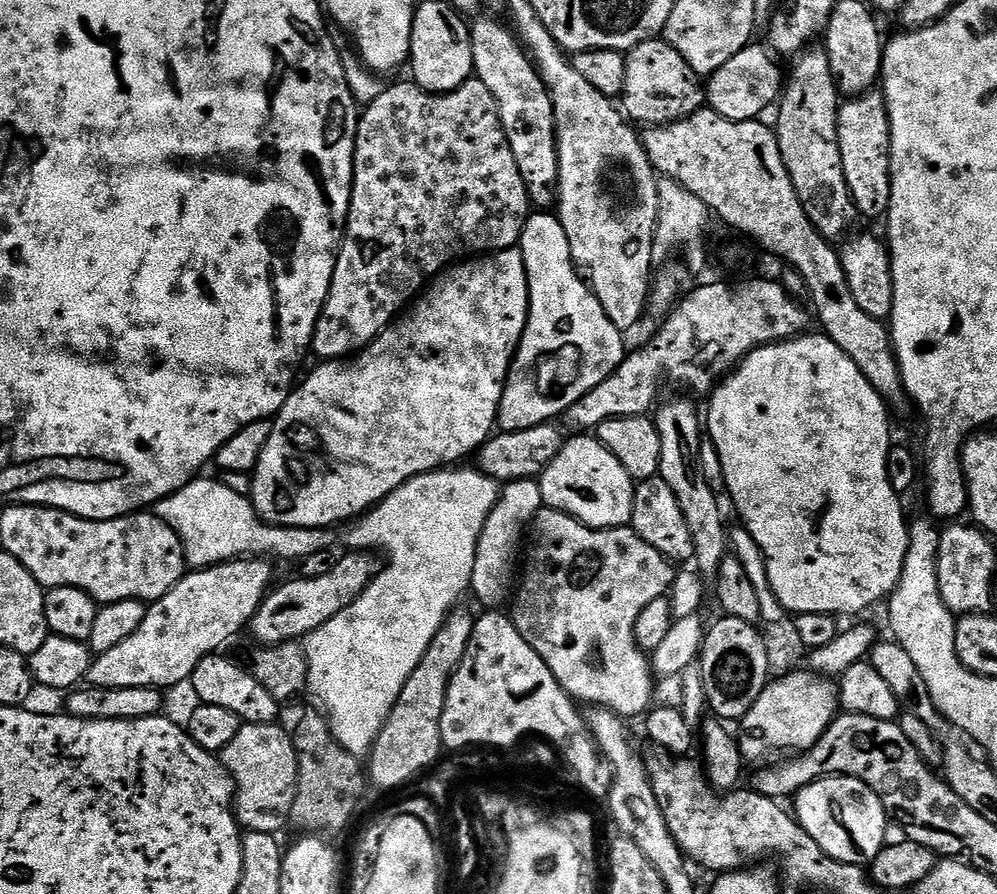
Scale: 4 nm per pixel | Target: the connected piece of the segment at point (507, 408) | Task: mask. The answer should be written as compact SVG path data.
M544 210L529 215L518 247L524 255L528 275L528 324L524 328L520 345L516 347L516 355L512 358L504 383L498 417L498 428L502 432L526 430L530 426L546 424L563 417L564 411L574 406L578 398L594 390L594 386L601 384L616 371L626 355L625 337L614 326L614 322L606 318L598 298L572 262L570 242L566 242L566 230L562 230L560 217Z

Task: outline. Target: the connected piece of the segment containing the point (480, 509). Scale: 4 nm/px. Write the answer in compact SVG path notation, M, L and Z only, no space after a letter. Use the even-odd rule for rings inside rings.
M464 466L415 476L351 525L353 528L344 536L347 547L352 550L381 548L388 555L388 565L373 575L368 588L354 603L334 614L330 622L318 626L318 630L303 641L308 659L308 688L324 703L323 711L334 738L358 758L371 753L390 710L398 702L410 674L414 674L418 662L422 662L422 654L426 654L434 634L438 634L449 612L461 603L460 595L469 591L478 538L500 496L501 485L475 467L460 467Z

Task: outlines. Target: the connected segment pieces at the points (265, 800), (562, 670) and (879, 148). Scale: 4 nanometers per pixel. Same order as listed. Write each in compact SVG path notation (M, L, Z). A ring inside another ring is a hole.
M241 723L238 734L234 737L234 742L230 742L230 746L226 746L223 750L222 763L225 770L232 776L236 823L240 825L241 829L250 832L280 834L284 827L289 827L292 804L296 801L296 779L300 773L300 767L289 729L280 727L279 723Z
M547 506L541 508L540 513L532 519L530 543L526 548L526 556L527 552L528 561L522 564L524 581L521 584L519 581L518 587L514 592L516 605L510 609L510 615L514 626L518 630L518 634L522 634L522 638L526 638L526 642L530 642L530 646L540 655L542 662L546 662L546 666L550 666L554 678L562 685L564 691L572 697L573 701L581 702L580 700L585 700L586 703L592 704L591 706L606 708L609 712L615 712L621 718L629 718L628 716L636 715L639 717L641 714L647 713L650 705L653 703L651 700L654 673L649 657L636 645L634 622L638 622L638 614L642 614L642 610L646 610L646 606L650 606L650 602L654 602L654 598L665 595L671 589L672 577L674 575L673 561L666 559L662 554L658 554L658 550L654 550L654 546L650 546L650 542L646 542L630 526L623 528L588 528L572 516Z
M883 91L865 92L862 96L854 96L841 103L838 114L838 146L842 150L842 170L846 174L846 186L850 190L857 213L861 217L883 217L890 206L892 193L892 135Z

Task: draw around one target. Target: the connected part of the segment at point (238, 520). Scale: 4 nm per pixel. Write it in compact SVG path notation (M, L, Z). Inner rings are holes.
M193 478L182 490L154 505L154 514L178 534L184 547L187 567L192 570L212 568L237 558L271 558L299 562L310 554L331 549L332 532L322 528L287 528L267 524L256 513L251 499L236 494L220 478Z

